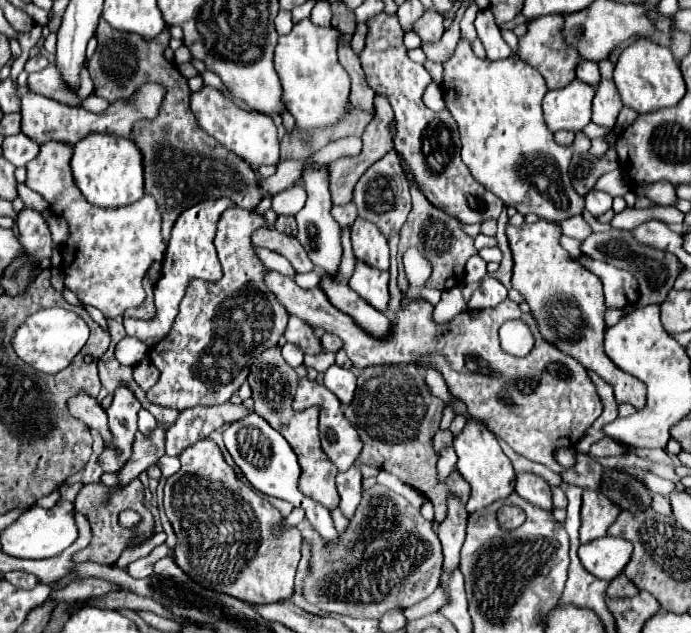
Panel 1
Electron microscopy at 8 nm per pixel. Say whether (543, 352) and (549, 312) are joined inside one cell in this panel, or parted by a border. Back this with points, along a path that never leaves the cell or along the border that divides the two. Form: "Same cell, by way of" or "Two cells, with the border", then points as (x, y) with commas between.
Two cells, with the border (530, 313), (537, 319), (541, 334), (549, 342), (556, 344), (557, 348), (576, 358), (586, 369)

